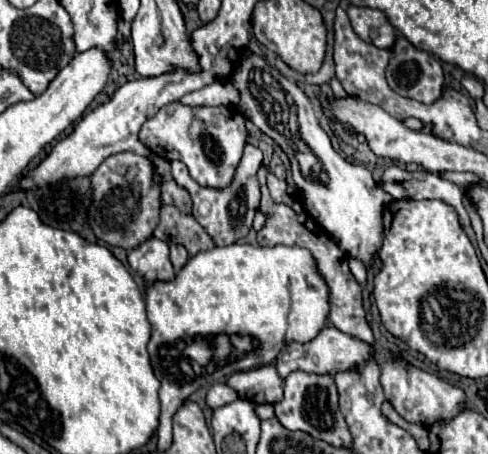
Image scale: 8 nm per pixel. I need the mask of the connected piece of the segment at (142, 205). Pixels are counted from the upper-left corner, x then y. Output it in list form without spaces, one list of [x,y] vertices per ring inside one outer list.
[[[131,152],[113,154],[91,176],[93,202],[87,210],[87,226],[97,240],[123,250],[133,250],[149,238],[159,222],[161,184],[155,178],[155,166],[149,158]]]

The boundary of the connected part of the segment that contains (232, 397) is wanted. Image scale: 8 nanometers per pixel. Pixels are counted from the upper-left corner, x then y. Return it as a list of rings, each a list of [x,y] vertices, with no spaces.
[[[215,384],[207,392],[207,406],[211,410],[215,410],[215,408],[221,408],[229,402],[235,402],[237,398],[239,398],[239,394],[233,388],[229,388],[227,384]]]

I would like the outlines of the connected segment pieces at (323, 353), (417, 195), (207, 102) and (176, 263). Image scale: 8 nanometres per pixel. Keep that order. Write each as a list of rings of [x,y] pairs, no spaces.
[[[327,326],[325,330],[321,330],[321,334],[313,342],[287,346],[277,356],[275,368],[277,368],[281,378],[287,378],[295,370],[301,370],[301,372],[307,372],[307,374],[331,374],[331,376],[335,376],[337,372],[361,370],[369,360],[375,360],[375,358],[377,358],[377,352],[373,350],[373,346],[337,330],[335,326]]]
[[[391,166],[381,178],[381,188],[397,200],[441,200],[455,208],[461,222],[469,222],[467,210],[461,202],[463,192],[453,182],[427,170],[407,172],[399,166]]]
[[[213,82],[201,90],[189,92],[179,100],[183,106],[237,106],[239,104],[239,92],[231,82]]]
[[[171,244],[171,262],[173,262],[173,268],[175,270],[181,270],[185,266],[185,262],[189,260],[189,254],[183,246],[177,246],[177,244]]]

